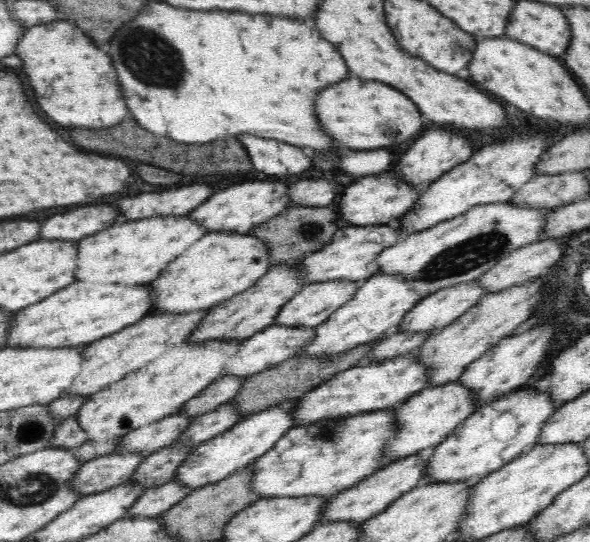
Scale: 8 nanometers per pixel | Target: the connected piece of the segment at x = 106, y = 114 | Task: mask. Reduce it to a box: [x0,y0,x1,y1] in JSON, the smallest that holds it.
[20,19,132,129]

